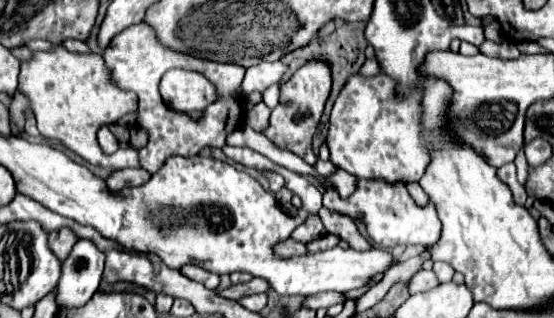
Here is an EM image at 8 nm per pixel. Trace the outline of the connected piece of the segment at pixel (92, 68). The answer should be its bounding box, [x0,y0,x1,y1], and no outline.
[18,42,138,170]

